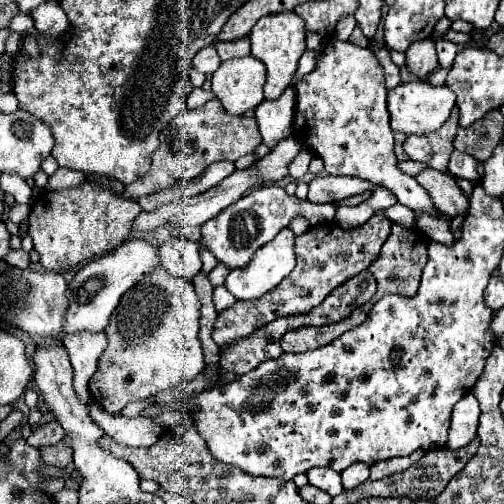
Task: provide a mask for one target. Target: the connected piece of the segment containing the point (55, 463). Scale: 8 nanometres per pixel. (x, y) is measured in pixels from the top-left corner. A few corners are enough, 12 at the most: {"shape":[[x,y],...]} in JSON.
{"shape":[[69,441],[43,447],[41,457],[45,465],[69,467]]}

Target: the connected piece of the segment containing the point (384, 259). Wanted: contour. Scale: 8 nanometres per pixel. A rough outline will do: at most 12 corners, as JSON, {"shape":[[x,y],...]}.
{"shape":[[393,225],[369,267],[379,301],[415,295],[427,263],[427,237]]}

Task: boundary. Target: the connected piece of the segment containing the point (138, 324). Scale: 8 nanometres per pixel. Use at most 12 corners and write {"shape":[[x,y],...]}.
{"shape":[[193,283],[121,299],[89,381],[111,415],[205,369]]}

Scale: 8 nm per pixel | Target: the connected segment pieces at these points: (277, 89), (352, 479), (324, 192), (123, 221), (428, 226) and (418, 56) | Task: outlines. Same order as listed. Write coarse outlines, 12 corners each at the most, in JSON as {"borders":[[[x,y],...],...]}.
{"borders":[[[265,15],[249,39],[267,67],[265,99],[291,85],[305,53],[305,21]],[[353,463],[341,473],[343,489],[355,489],[369,479],[367,463]],[[315,177],[311,203],[333,203],[371,191],[373,183],[355,177]],[[95,181],[43,193],[29,235],[47,271],[121,245],[139,213]],[[415,212],[429,240],[451,245],[452,218]],[[431,39],[415,41],[405,51],[407,69],[421,79],[437,69]]]}

